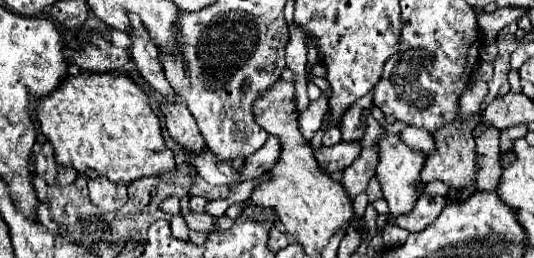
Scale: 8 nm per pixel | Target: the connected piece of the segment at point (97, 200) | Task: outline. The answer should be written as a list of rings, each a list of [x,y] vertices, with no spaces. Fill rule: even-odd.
[[[107,177],[89,179],[89,197],[101,211],[117,211],[127,201],[127,187],[111,183]]]

